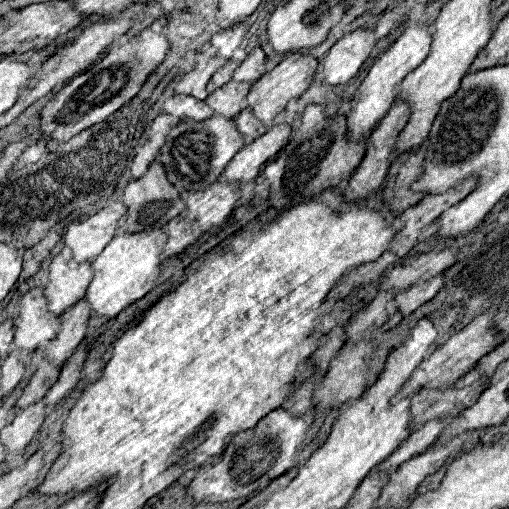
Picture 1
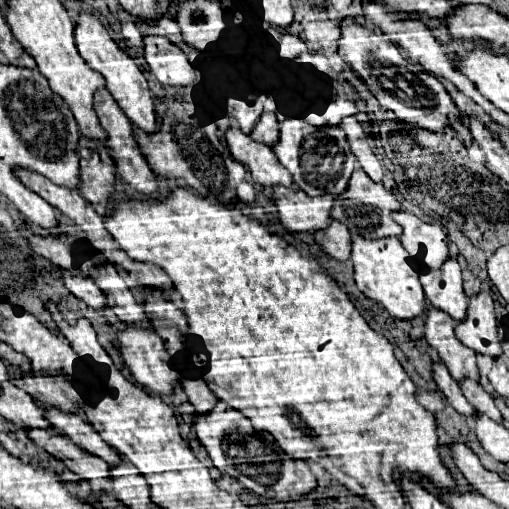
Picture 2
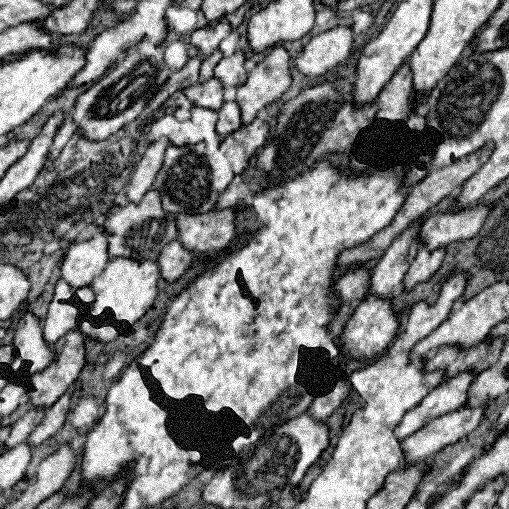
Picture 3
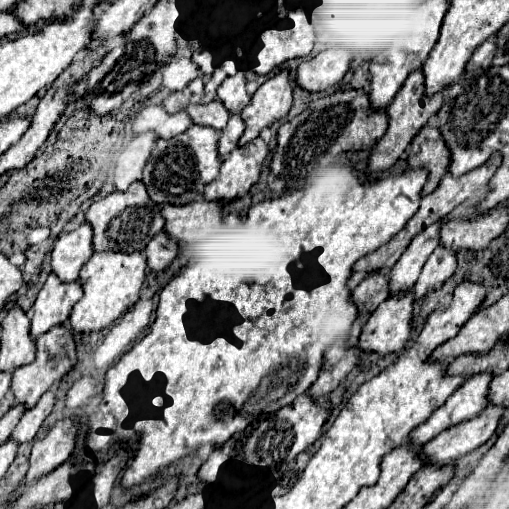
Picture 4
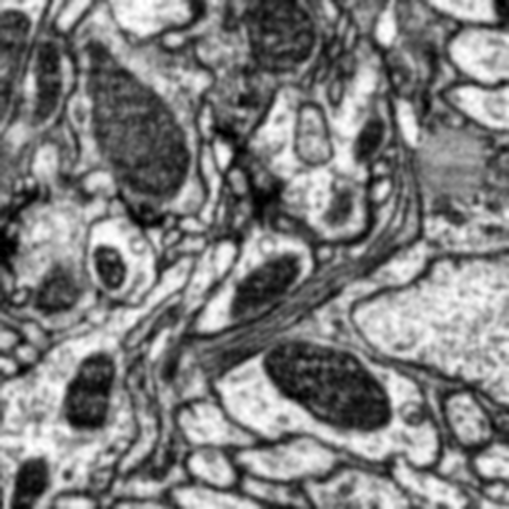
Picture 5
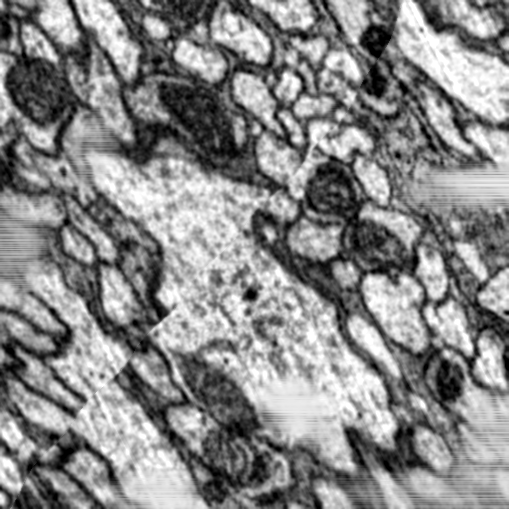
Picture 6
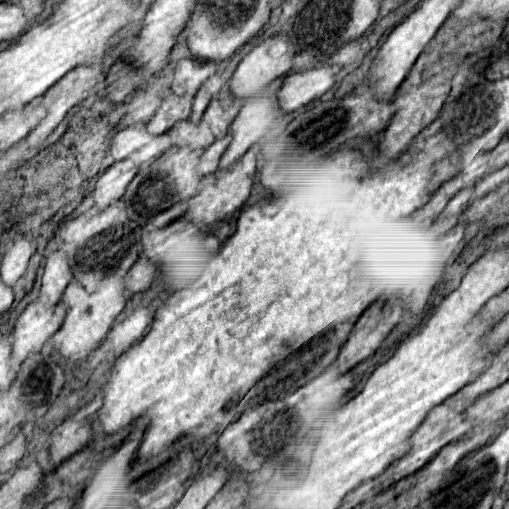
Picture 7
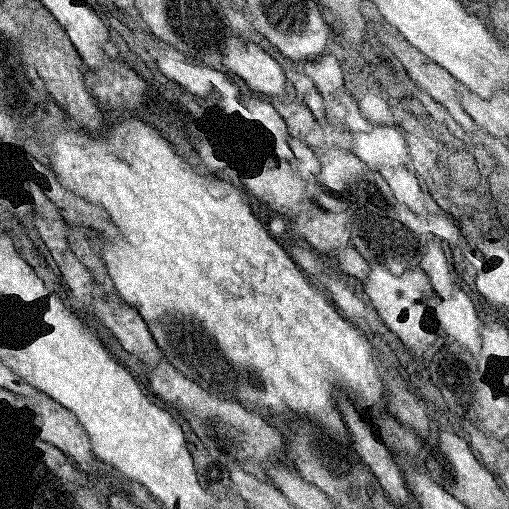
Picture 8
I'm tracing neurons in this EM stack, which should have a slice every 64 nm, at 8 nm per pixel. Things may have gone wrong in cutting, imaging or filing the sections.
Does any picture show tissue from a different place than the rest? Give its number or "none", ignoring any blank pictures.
5

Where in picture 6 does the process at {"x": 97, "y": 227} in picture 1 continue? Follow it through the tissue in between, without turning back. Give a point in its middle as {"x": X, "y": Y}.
{"x": 429, "y": 265}

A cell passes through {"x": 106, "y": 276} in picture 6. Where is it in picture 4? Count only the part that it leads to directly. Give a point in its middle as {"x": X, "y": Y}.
{"x": 388, "y": 330}

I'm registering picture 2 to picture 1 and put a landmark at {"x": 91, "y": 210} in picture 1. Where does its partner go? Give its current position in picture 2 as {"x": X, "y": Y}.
{"x": 417, "y": 210}

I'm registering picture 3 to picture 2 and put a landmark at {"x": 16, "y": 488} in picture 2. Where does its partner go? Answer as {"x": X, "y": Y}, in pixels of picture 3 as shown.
{"x": 485, "y": 473}

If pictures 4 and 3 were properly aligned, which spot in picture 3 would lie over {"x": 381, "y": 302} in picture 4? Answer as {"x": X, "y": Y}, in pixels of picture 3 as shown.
{"x": 374, "y": 287}

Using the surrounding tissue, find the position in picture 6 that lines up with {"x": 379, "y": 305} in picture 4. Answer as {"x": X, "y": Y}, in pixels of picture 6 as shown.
{"x": 138, "y": 292}

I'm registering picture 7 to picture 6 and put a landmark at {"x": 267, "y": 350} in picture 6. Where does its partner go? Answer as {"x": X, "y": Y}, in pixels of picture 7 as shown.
{"x": 224, "y": 348}

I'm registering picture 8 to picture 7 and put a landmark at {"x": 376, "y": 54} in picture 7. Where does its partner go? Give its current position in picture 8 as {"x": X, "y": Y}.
{"x": 111, "y": 36}

